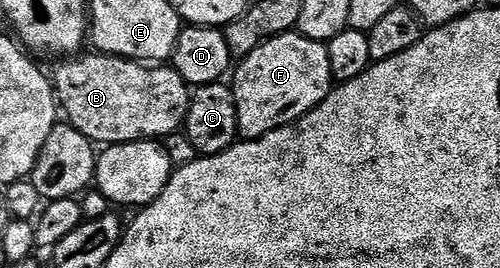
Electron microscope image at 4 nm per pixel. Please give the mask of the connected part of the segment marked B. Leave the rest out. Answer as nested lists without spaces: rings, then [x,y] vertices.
[[[101,53],[86,54],[63,58],[54,75],[52,71],[52,82],[67,122],[78,132],[84,133],[92,143],[107,147],[136,140],[164,139],[164,136],[172,134],[185,124],[192,87],[173,66],[147,65],[142,61]]]

